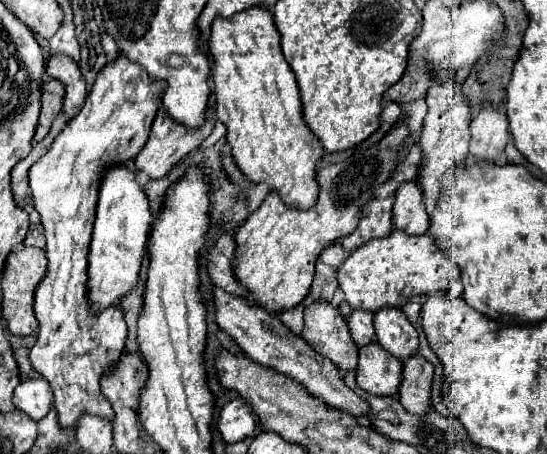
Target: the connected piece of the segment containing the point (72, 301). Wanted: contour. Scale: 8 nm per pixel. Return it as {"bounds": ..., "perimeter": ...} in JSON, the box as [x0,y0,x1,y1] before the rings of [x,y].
{"bounds":[29,54,165,430],"perimeter":[[[119,54],[113,62],[109,62],[95,78],[95,84],[85,98],[83,108],[79,114],[75,114],[65,128],[59,132],[59,136],[53,140],[53,146],[49,152],[37,160],[29,170],[29,186],[33,196],[33,206],[41,214],[41,224],[47,238],[47,274],[37,286],[35,294],[35,314],[39,316],[39,338],[35,346],[31,348],[29,360],[33,370],[37,370],[51,386],[53,392],[53,408],[57,412],[59,424],[65,428],[75,430],[81,414],[97,414],[101,418],[113,420],[113,408],[107,402],[107,398],[101,394],[101,378],[103,374],[109,374],[115,364],[119,362],[121,354],[125,352],[125,340],[127,340],[127,324],[123,320],[123,312],[115,306],[107,308],[99,316],[95,316],[89,308],[87,300],[87,250],[91,242],[91,230],[95,222],[95,208],[99,198],[99,184],[103,180],[103,174],[107,168],[125,164],[129,160],[135,160],[139,150],[145,146],[151,124],[157,116],[157,110],[161,108],[161,96],[165,92],[165,82],[151,80],[149,74],[135,62],[131,62],[127,56]]]}

